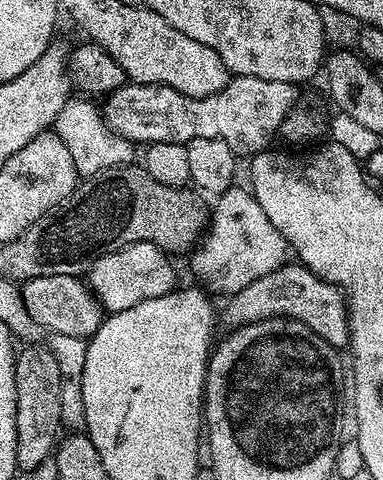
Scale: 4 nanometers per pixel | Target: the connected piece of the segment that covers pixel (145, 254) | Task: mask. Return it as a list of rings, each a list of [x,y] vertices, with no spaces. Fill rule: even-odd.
[[[136,242],[124,246],[115,252],[104,254],[100,259],[95,260],[88,269],[88,288],[93,293],[93,297],[102,305],[107,313],[113,314],[123,312],[132,306],[136,306],[145,300],[152,298],[160,298],[164,294],[175,291],[176,283],[174,284],[174,268],[170,265],[171,257],[162,249],[157,248],[154,244],[148,242]]]

